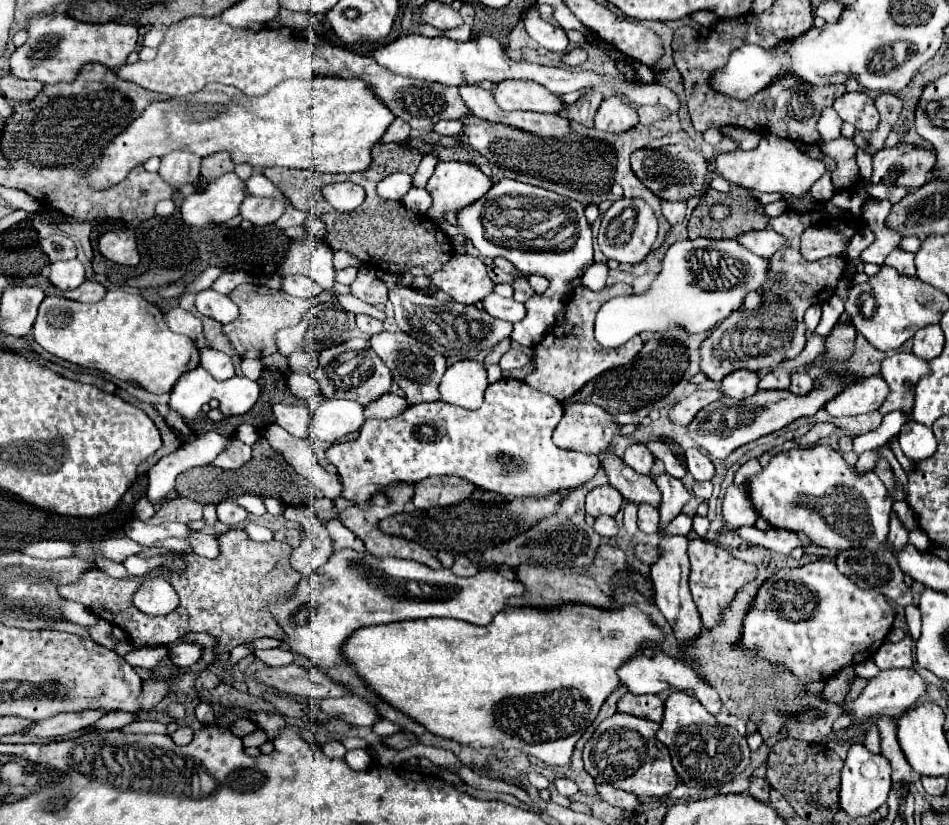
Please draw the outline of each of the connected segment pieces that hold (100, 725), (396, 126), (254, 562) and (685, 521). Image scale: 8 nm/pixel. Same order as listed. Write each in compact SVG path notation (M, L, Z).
M112 712L112 714L106 714L102 716L94 726L98 730L114 730L114 728L122 728L130 722L138 720L138 714L130 714L130 712Z
M396 118L392 122L392 126L388 126L388 130L384 132L384 138L380 138L380 144L386 142L404 142L410 136L410 126L406 126L400 118Z
M230 528L220 534L222 554L214 560L200 558L198 554L172 554L166 552L166 564L156 570L174 586L180 596L180 606L168 616L148 616L134 608L132 594L144 578L116 580L102 570L94 568L76 584L60 586L60 594L66 600L84 604L98 618L116 624L128 632L128 638L138 646L166 646L188 632L206 632L220 640L216 652L230 652L238 644L248 644L256 638L284 640L284 630L272 620L268 610L268 598L276 594L292 594L300 574L296 574L288 560L292 548L284 542L254 542L244 528Z
M678 514L678 516L666 526L666 532L668 532L668 534L682 534L682 536L688 536L690 530L692 530L692 518L686 516L686 514Z

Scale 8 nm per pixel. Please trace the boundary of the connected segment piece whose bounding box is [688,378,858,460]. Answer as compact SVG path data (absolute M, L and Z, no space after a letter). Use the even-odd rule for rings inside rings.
M824 378L820 388L814 388L808 396L794 396L788 390L760 390L754 396L740 400L740 402L736 402L734 398L722 398L722 400L716 400L716 402L704 406L694 416L694 420L688 424L688 436L696 442L696 446L706 450L710 458L722 460L722 458L730 456L736 448L760 438L760 436L776 432L800 416L816 414L818 408L822 408L842 388L846 388L854 382L858 382L858 380L854 380L854 378Z

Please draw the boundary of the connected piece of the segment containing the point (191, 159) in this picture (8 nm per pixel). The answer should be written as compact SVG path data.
M184 150L170 152L166 158L162 158L158 174L174 190L178 190L184 184L194 184L196 178L200 176L200 158Z

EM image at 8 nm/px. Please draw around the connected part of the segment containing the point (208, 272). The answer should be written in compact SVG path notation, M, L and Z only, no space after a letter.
M206 268L202 274L194 278L194 282L186 286L186 292L200 292L204 288L210 288L212 282L218 278L218 274L222 274L222 268Z

